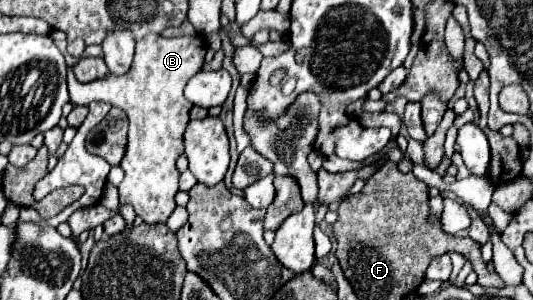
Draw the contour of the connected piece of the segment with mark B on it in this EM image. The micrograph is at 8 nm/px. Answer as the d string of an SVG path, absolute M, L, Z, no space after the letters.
M149 34L137 42L133 66L123 76L109 74L97 82L81 84L73 76L73 70L67 68L67 86L73 104L87 106L93 100L101 100L111 106L119 106L129 118L127 150L121 160L121 168L125 170L125 178L119 184L121 204L131 204L143 222L167 222L173 232L187 222L187 210L175 202L175 194L179 190L179 170L175 162L183 154L183 132L193 106L183 96L183 88L189 78L201 70L205 50L207 44L203 36L163 38L159 34Z

